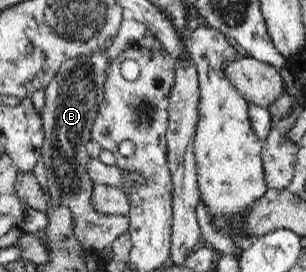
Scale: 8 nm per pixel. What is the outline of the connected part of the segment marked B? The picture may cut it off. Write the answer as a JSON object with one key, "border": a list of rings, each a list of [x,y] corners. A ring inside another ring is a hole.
{"border":[[[108,47],[93,51],[89,57],[79,55],[65,61],[45,89],[42,109],[45,141],[40,159],[46,169],[50,197],[70,211],[73,237],[90,254],[107,249],[121,233],[128,232],[128,215],[108,214],[95,208],[94,181],[87,172],[91,156],[87,154],[86,145],[93,140],[91,132],[99,104],[105,97],[107,71],[111,64]]]}

